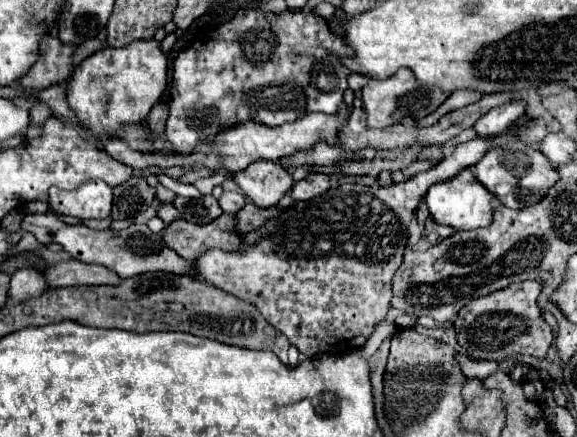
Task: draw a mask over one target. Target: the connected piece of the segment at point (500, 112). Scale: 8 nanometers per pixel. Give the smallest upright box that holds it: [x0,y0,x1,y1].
[473,100,527,136]

